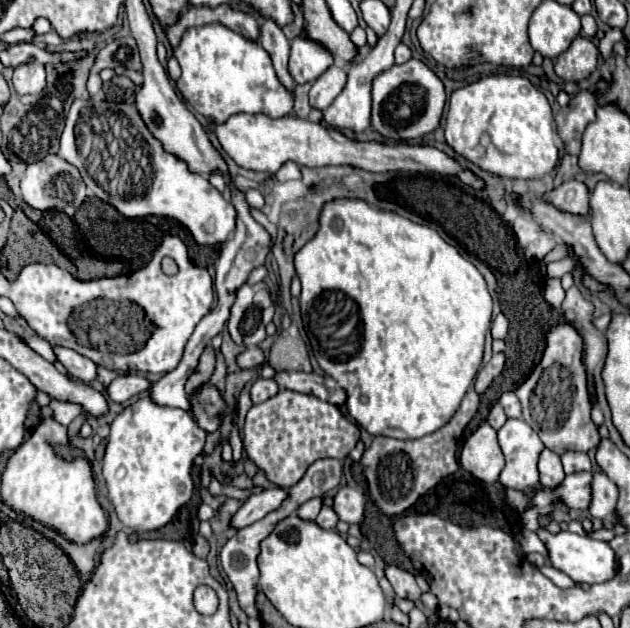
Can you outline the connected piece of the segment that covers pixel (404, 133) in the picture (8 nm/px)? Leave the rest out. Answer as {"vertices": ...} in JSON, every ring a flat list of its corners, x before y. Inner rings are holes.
{"vertices":[[418,59,402,65,392,65,372,81,372,129,386,139,414,141,432,133,442,119,446,93,442,81],[412,85,422,87,426,93,412,93]]}

